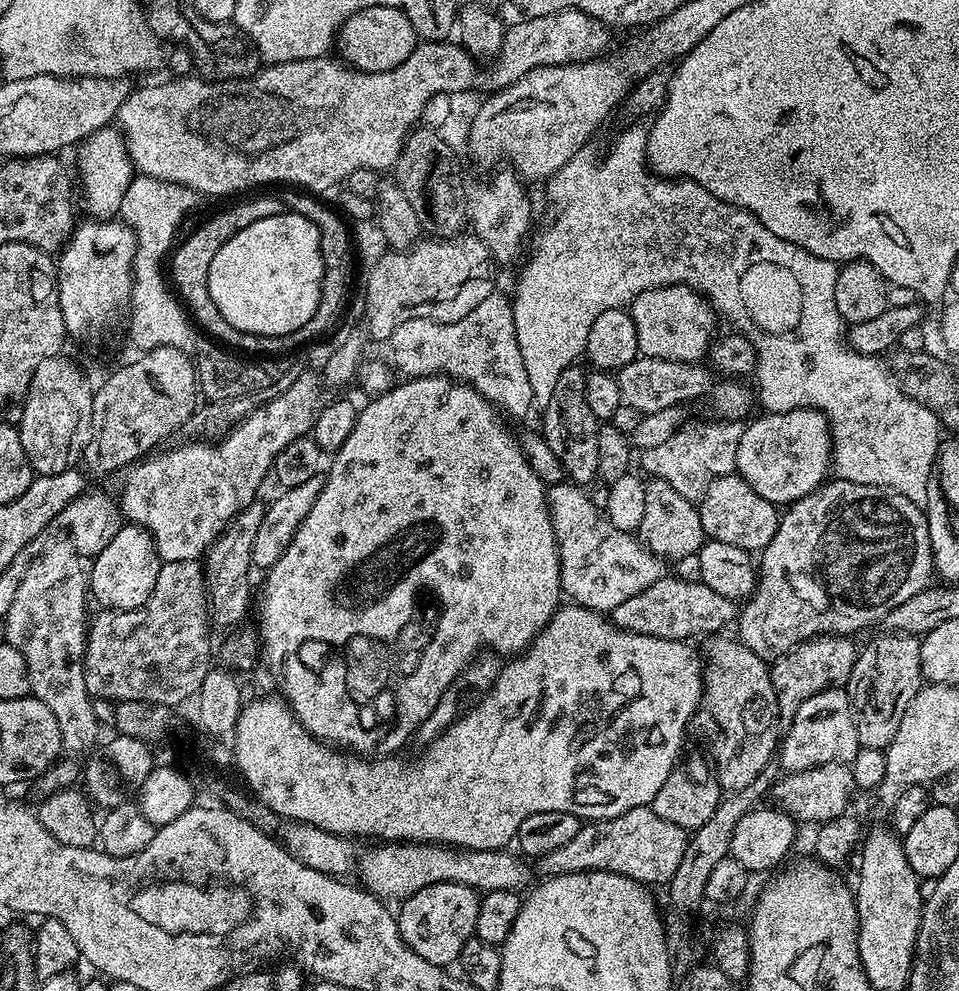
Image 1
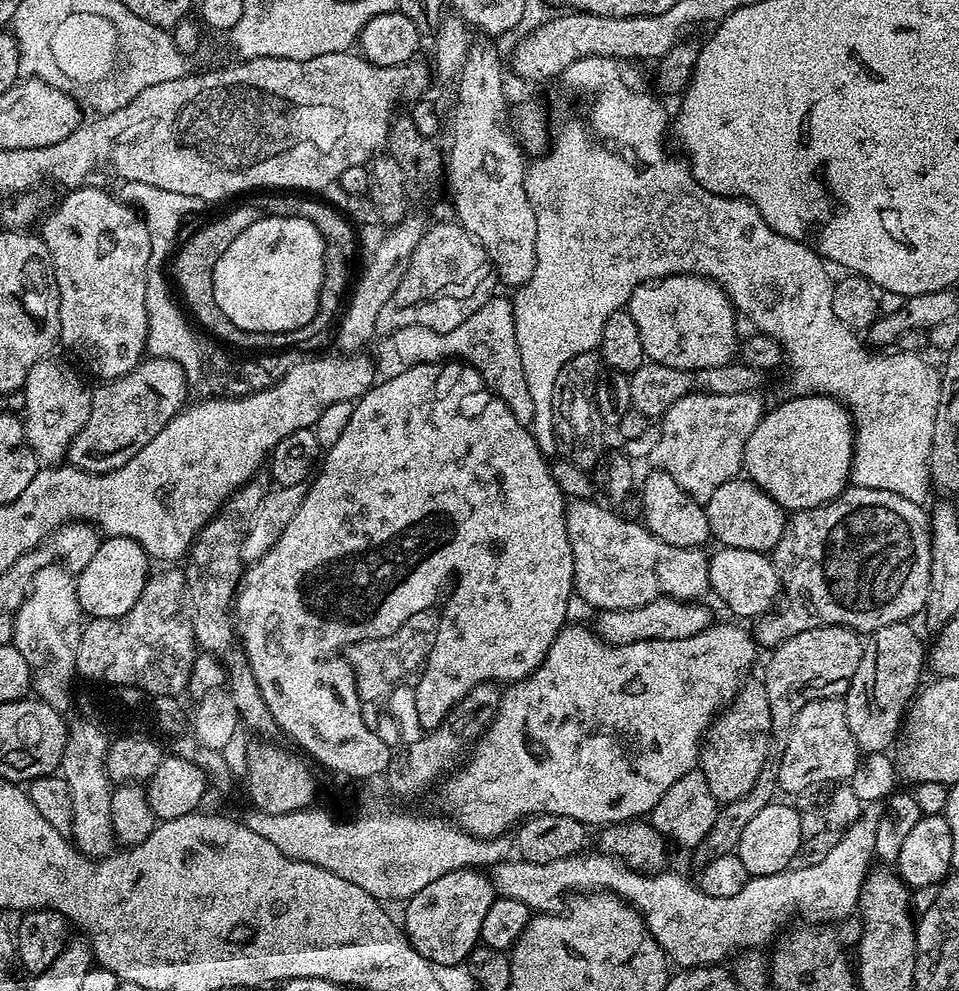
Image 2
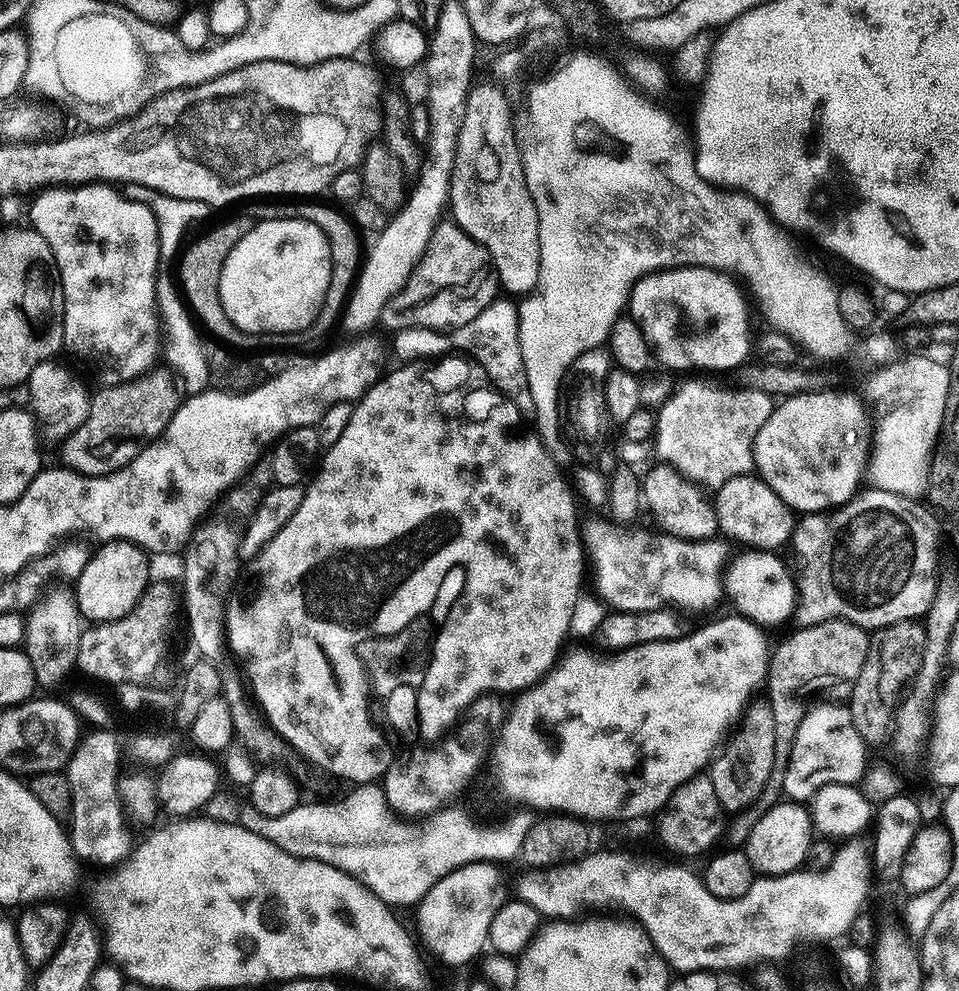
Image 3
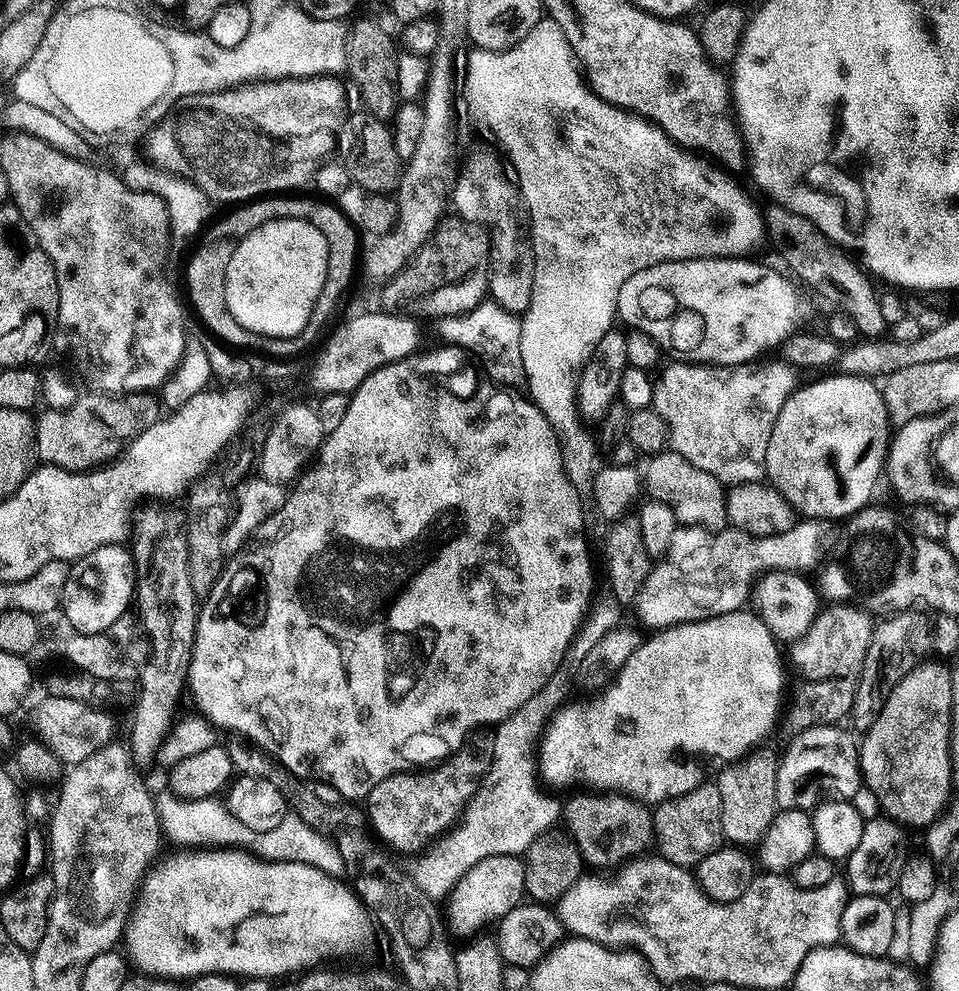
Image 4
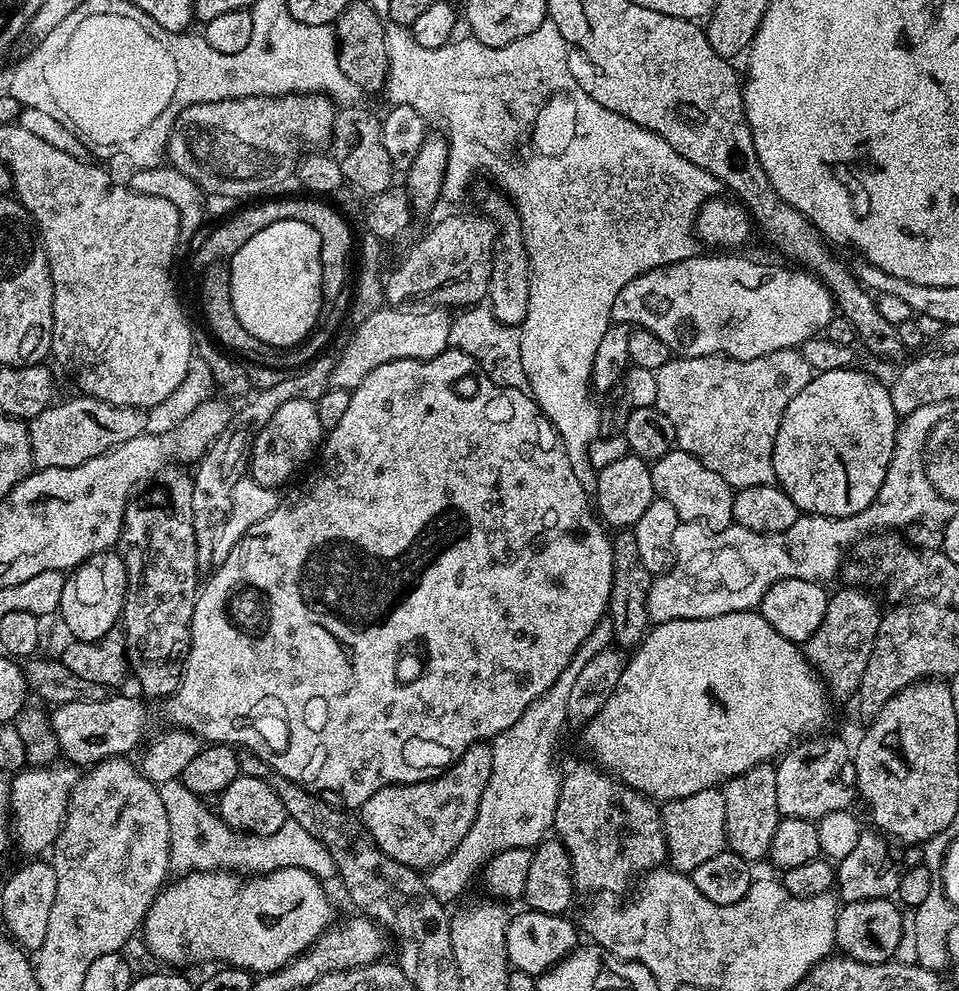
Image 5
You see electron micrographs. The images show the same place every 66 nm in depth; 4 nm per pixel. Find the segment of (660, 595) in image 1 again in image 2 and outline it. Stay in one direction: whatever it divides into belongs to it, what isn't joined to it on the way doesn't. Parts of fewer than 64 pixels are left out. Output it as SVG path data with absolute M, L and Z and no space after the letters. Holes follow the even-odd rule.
M659 596L654 602L646 602L646 606L603 610L595 617L594 628L600 639L608 644L629 644L647 640L690 638L694 634L702 634L707 628L712 627L713 623L712 612L704 602L689 602L676 600L673 596Z

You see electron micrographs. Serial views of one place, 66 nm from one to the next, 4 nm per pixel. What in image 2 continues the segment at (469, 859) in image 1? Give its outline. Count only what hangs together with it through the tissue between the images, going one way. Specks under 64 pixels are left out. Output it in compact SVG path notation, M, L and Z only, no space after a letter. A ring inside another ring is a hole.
M869 807L860 819L847 827L843 835L839 837L837 845L830 850L830 854L821 865L809 864L801 866L802 868L796 866L787 872L769 876L753 876L748 879L746 886L742 886L742 894L734 894L730 898L710 898L710 894L706 894L693 881L691 884L686 877L679 876L676 872L669 872L669 870L651 874L637 872L623 861L603 854L595 854L596 856L577 854L545 864L521 858L505 858L491 865L490 879L500 896L514 898L536 914L555 913L559 909L556 907L559 906L560 899L567 892L572 892L571 894L615 892L620 899L631 904L644 917L644 924L647 925L650 934L673 965L680 964L676 966L684 970L701 966L716 966L724 962L720 960L726 959L727 956L727 960L735 957L737 953L745 949L763 949L763 944L771 942L780 919L795 908L800 912L825 912L828 916L848 916L851 912L853 915L860 902L860 891L864 880L874 864L880 814L879 807Z

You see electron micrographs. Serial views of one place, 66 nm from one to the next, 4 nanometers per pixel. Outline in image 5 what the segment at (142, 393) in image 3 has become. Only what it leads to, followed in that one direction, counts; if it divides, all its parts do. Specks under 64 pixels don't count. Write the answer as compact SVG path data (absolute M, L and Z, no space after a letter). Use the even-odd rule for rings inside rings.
M83 394L77 397L65 404L53 403L28 424L32 462L37 469L73 468L112 451L119 444L130 442L130 438L145 435L149 416L145 409L123 408Z

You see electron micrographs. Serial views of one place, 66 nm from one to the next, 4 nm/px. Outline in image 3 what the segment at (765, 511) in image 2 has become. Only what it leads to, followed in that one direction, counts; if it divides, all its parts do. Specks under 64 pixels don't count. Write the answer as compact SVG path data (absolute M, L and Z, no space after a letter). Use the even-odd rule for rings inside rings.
M755 474L730 478L730 482L715 489L714 507L717 529L729 541L745 544L743 547L748 550L780 550L796 531L797 513Z

